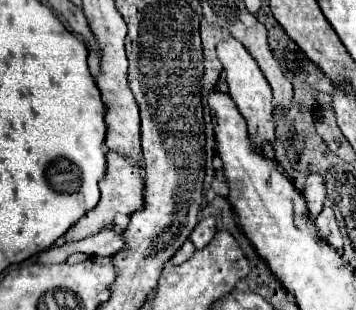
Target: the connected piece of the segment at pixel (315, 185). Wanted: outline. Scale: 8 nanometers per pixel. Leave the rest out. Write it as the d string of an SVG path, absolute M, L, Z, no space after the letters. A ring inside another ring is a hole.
M310 173L306 179L306 187L302 193L308 201L308 211L310 217L314 219L322 207L324 207L324 199L326 199L326 185L324 185L324 177L320 177L320 173Z

